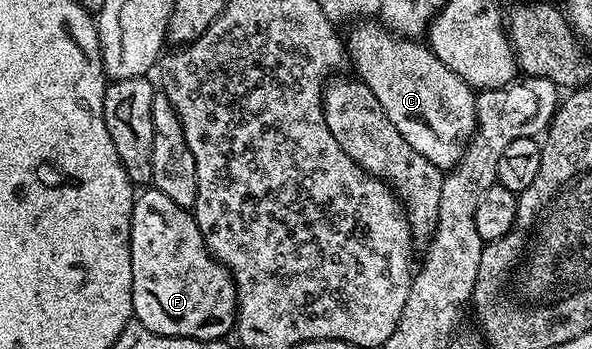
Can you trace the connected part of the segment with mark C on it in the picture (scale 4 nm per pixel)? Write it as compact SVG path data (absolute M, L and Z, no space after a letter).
M363 19L355 26L356 29L345 37L345 53L355 64L354 76L358 80L364 81L373 91L377 103L389 115L389 123L401 131L401 139L413 147L413 151L421 151L429 163L439 166L446 171L455 166L461 159L463 150L467 148L467 143L475 132L475 98L471 86L466 85L437 55L432 53L426 44L415 39L399 37L396 33L385 28L378 20Z

